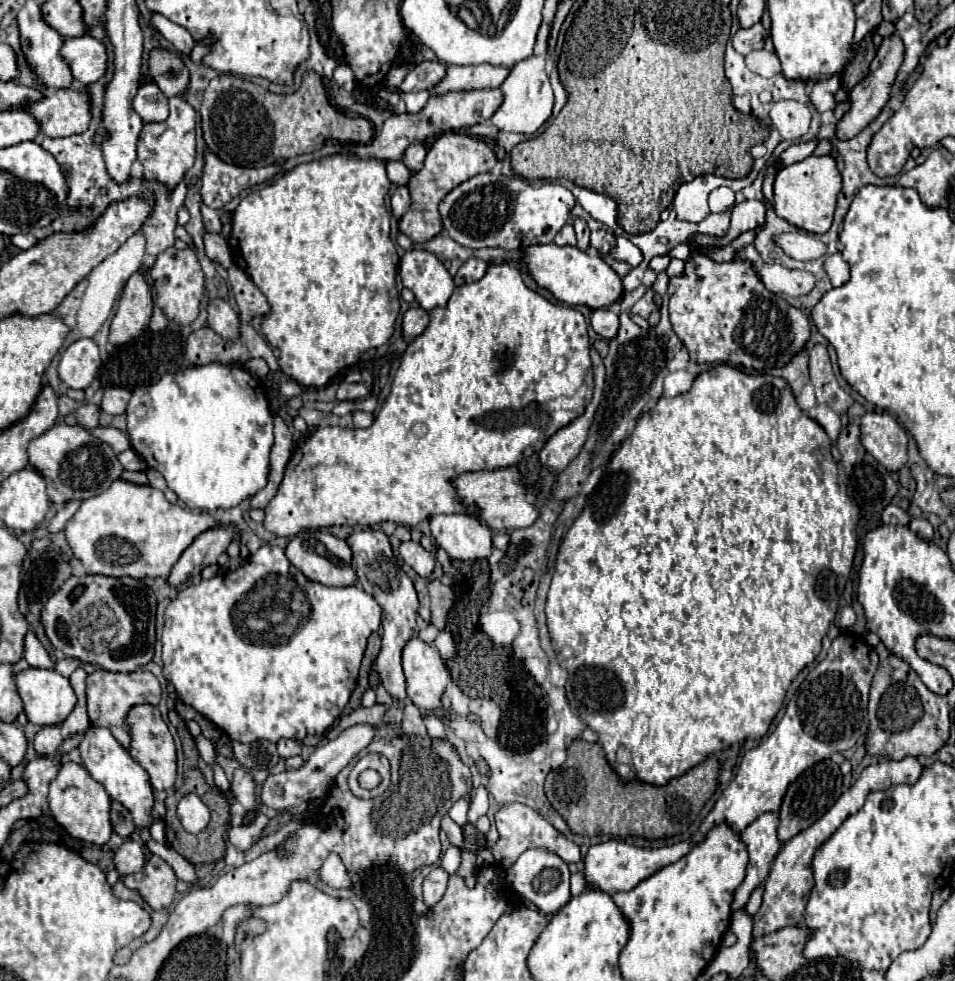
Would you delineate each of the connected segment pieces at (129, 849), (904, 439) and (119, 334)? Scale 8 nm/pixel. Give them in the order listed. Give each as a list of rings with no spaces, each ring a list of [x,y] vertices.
[[[128,838],[116,852],[114,852],[114,864],[116,864],[116,870],[122,874],[122,876],[128,876],[128,874],[134,874],[138,870],[142,870],[146,862],[146,852],[142,848],[142,844],[134,838]]]
[[[864,414],[860,420],[860,434],[862,446],[890,472],[898,472],[906,464],[908,436],[890,414]]]
[[[134,272],[124,286],[116,316],[110,324],[110,342],[126,344],[142,334],[152,316],[152,286],[148,272]]]

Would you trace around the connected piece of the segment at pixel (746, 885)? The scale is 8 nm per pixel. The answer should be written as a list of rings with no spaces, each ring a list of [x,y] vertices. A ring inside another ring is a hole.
[[[762,814],[758,820],[754,820],[744,832],[742,832],[742,842],[748,848],[748,868],[746,868],[746,878],[742,886],[734,892],[734,902],[732,902],[732,912],[742,910],[750,898],[750,894],[766,880],[770,864],[774,856],[780,850],[780,842],[776,838],[776,824],[778,824],[778,814]]]

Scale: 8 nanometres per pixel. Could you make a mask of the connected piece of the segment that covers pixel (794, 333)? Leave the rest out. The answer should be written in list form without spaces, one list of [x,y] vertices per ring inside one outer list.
[[[694,254],[686,260],[682,276],[670,280],[668,294],[674,332],[688,348],[690,358],[700,364],[732,364],[752,370],[780,368],[810,338],[808,318],[766,290],[758,274],[744,260],[718,264],[708,256]]]

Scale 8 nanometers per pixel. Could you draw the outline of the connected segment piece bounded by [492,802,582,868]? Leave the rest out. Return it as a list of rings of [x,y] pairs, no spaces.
[[[512,802],[502,806],[496,814],[494,814],[494,822],[500,834],[500,840],[496,842],[496,846],[492,848],[492,854],[496,858],[496,862],[500,862],[502,866],[512,866],[516,862],[516,858],[528,850],[528,848],[548,848],[554,854],[558,854],[560,858],[564,858],[566,862],[580,862],[582,854],[580,854],[580,846],[572,840],[568,840],[564,834],[560,834],[546,818],[542,818],[536,810],[528,808],[526,804],[520,802]]]

